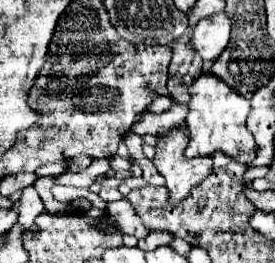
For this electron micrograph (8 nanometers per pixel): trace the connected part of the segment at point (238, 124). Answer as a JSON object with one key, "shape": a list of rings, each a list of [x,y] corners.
{"shape":[[[201,74],[189,88],[189,94],[191,94],[191,104],[185,120],[185,126],[189,132],[189,144],[187,144],[185,156],[195,158],[195,156],[213,156],[215,152],[223,152],[231,158],[243,156],[245,160],[247,156],[247,162],[253,160],[255,142],[251,132],[245,126],[245,120],[251,110],[249,100],[239,96],[225,82],[209,74]]]}

